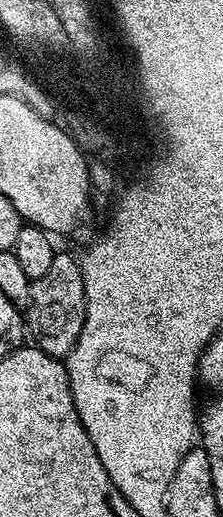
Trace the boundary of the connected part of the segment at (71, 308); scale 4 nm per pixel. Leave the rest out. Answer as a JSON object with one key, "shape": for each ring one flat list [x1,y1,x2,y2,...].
{"shape":[[64,250,58,251,56,258,51,261,51,267,43,278,31,283,31,302,27,309,27,332,32,343,41,348,47,355,58,358,68,357,69,351,75,346,79,334,83,330,85,321,85,287,83,286,83,274,78,257,68,256]]}

